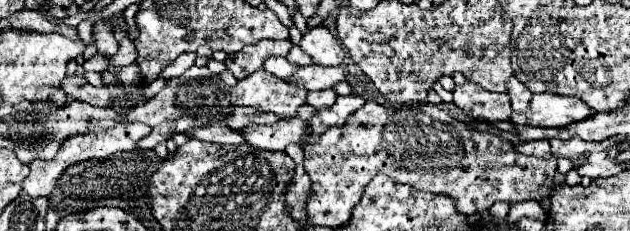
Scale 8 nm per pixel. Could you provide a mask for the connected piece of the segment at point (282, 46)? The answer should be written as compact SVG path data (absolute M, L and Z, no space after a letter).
M261 39L253 45L245 45L237 53L229 53L225 59L225 67L235 75L235 79L245 79L249 73L259 71L269 57L287 55L291 47L291 39Z

